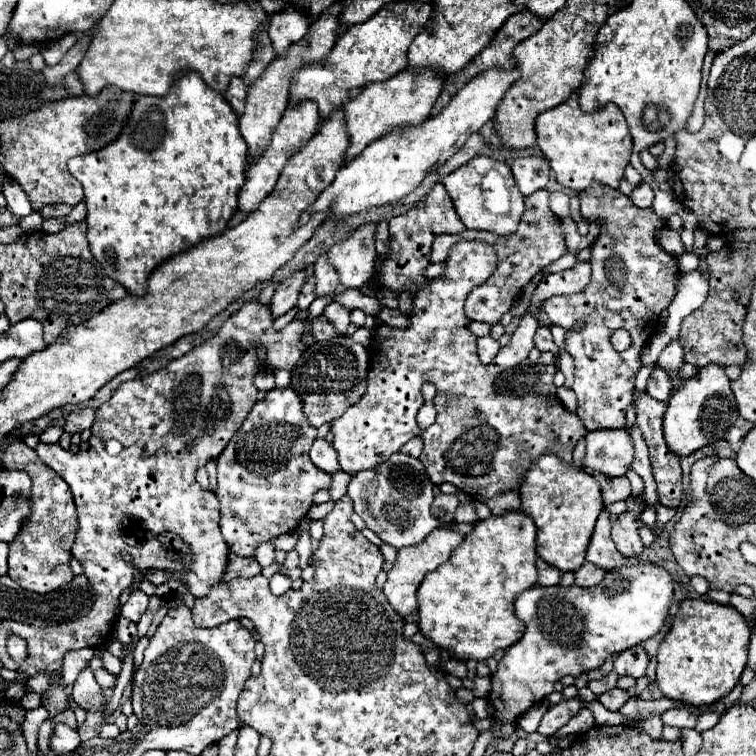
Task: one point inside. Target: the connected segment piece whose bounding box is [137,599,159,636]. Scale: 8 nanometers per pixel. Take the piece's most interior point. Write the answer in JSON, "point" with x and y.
{"point":[144,623]}

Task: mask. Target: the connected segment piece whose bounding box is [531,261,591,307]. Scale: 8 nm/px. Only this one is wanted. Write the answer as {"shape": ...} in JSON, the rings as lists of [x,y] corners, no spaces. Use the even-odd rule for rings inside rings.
{"shape":[[[579,261],[567,271],[553,273],[535,289],[531,305],[539,307],[547,297],[561,295],[561,293],[567,293],[567,295],[581,293],[589,283],[589,277],[591,277],[591,265],[587,261]]]}

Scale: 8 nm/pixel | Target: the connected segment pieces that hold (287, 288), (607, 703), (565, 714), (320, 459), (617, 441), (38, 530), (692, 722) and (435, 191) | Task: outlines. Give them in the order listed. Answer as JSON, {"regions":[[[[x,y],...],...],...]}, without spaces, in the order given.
{"regions":[[[[301,271],[301,273],[293,273],[293,277],[287,277],[285,281],[279,283],[279,287],[271,299],[271,305],[269,305],[273,317],[283,315],[297,305],[297,297],[299,297],[299,291],[305,285],[305,281],[307,281],[305,271]]],[[[611,689],[611,691],[607,691],[607,693],[603,693],[603,695],[599,697],[601,705],[603,705],[605,709],[609,709],[609,711],[619,711],[621,705],[623,705],[627,699],[629,699],[629,693],[623,691],[623,689]]],[[[579,697],[569,699],[569,701],[561,701],[561,703],[549,707],[549,711],[543,715],[543,719],[539,723],[537,733],[543,735],[543,737],[551,737],[557,729],[567,725],[569,719],[579,713],[579,709],[581,709],[581,699]]],[[[315,439],[313,447],[311,447],[311,461],[325,473],[335,473],[341,469],[339,461],[337,461],[337,451],[325,439]]],[[[625,429],[589,431],[585,441],[585,465],[589,471],[599,471],[607,477],[621,477],[631,469],[633,441]]],[[[23,441],[9,443],[1,455],[1,465],[5,471],[25,471],[33,481],[31,513],[23,521],[17,537],[9,543],[9,577],[27,591],[51,593],[75,577],[69,565],[77,531],[77,511],[71,489],[65,485],[65,481],[61,481],[61,477],[57,477],[57,473],[53,473],[53,469],[41,465],[37,453]]],[[[673,707],[667,713],[663,713],[661,719],[665,725],[677,727],[677,729],[685,729],[685,727],[693,729],[697,725],[697,715],[687,707]]],[[[437,183],[425,197],[421,197],[421,201],[417,201],[417,205],[413,205],[413,209],[409,209],[405,215],[393,217],[389,221],[391,253],[385,261],[377,261],[377,275],[373,277],[375,287],[377,289],[387,287],[387,289],[399,293],[409,281],[413,281],[417,285],[417,289],[421,289],[425,283],[429,283],[429,279],[423,277],[423,271],[431,263],[429,255],[431,255],[431,245],[433,245],[435,237],[441,233],[461,233],[463,229],[465,229],[465,225],[461,223],[449,193],[445,191],[445,187],[441,183]]]]}

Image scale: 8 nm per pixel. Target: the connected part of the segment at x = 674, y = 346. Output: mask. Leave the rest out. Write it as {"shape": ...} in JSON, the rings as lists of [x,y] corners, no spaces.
{"shape":[[[677,339],[677,341],[671,341],[671,343],[661,351],[661,357],[657,359],[657,365],[671,375],[673,389],[681,387],[683,381],[681,381],[681,377],[677,375],[677,369],[683,365],[683,349],[681,349],[679,339]]]}

